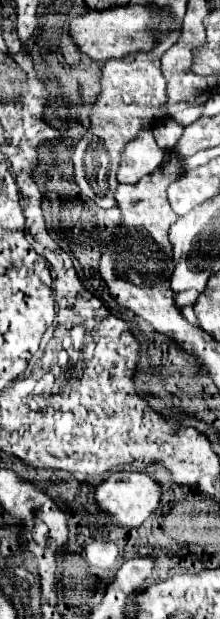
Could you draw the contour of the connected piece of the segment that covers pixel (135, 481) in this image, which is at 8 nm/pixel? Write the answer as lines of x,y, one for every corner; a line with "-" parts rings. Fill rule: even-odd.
120,470
120,472
110,474
108,480
104,480
96,488
96,502
98,502
100,510
104,510
112,516
112,522
116,522
124,528
138,528
158,508
162,492
164,492
164,488
150,474

